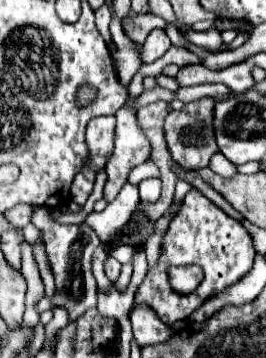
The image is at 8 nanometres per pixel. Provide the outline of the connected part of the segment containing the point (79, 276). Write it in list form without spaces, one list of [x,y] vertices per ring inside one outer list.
[[[45,207],[33,209],[31,223],[43,235],[45,249],[49,255],[49,265],[51,265],[51,271],[55,277],[55,295],[51,299],[43,297],[39,303],[43,305],[43,311],[63,307],[69,313],[69,321],[75,321],[77,317],[81,317],[81,313],[85,313],[85,309],[91,309],[97,305],[97,283],[91,273],[91,255],[101,241],[99,241],[97,233],[85,223],[81,223],[81,225],[55,223],[49,209],[45,209]]]

